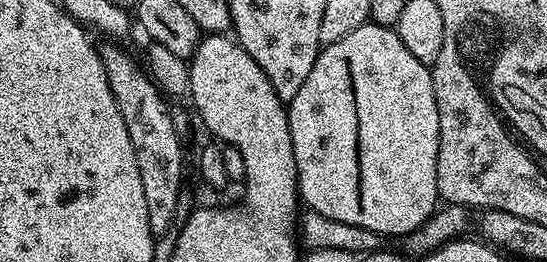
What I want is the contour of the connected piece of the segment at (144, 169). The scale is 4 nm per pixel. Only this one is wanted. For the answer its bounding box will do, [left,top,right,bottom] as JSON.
[100,42,185,237]

